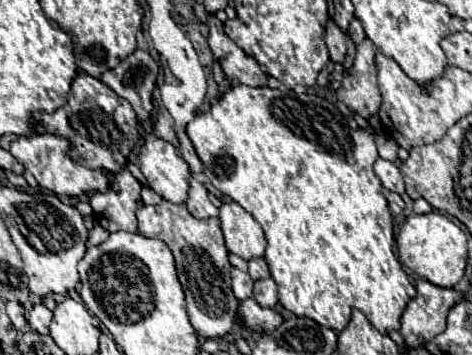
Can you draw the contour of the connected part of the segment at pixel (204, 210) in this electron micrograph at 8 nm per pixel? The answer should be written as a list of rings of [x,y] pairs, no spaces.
[[[190,180],[190,196],[186,200],[186,208],[190,210],[190,214],[194,214],[194,218],[216,218],[218,216],[218,208],[208,198],[208,190],[196,180]]]

